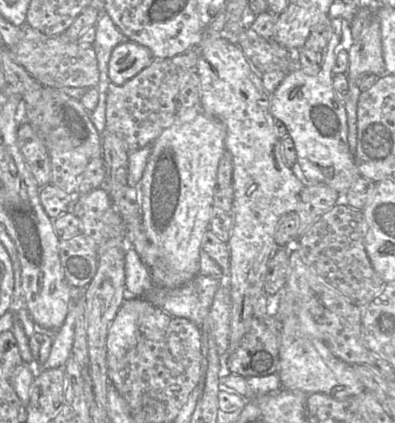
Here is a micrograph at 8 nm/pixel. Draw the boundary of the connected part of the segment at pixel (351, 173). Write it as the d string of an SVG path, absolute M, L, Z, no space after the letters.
M341 17L333 18L333 32L324 48L322 66L315 76L305 74L301 69L286 74L280 85L270 96L269 111L273 118L281 121L288 136L294 142L297 161L292 167L295 175L304 184L326 184L341 197L360 176L355 154L348 145L347 115L344 103L334 94L332 68L342 38Z

